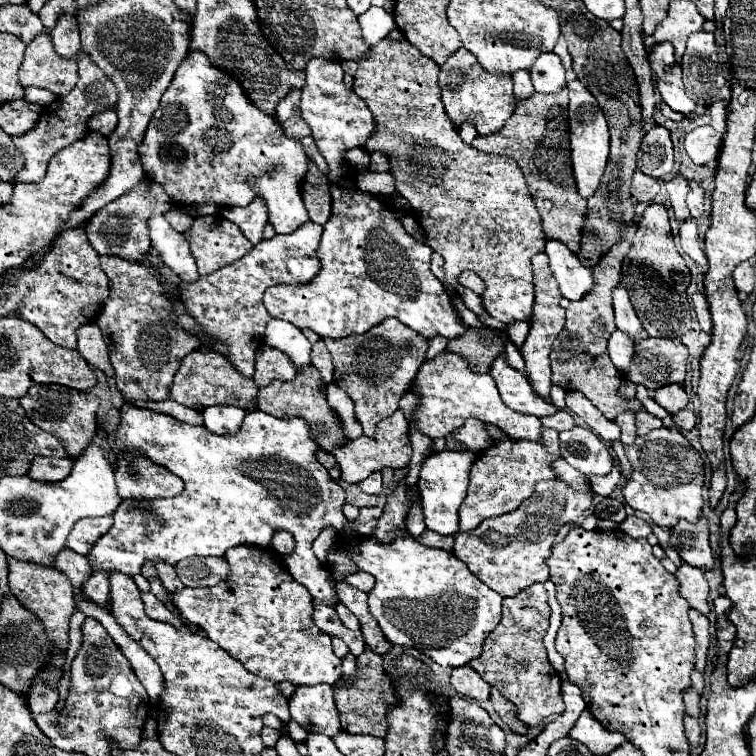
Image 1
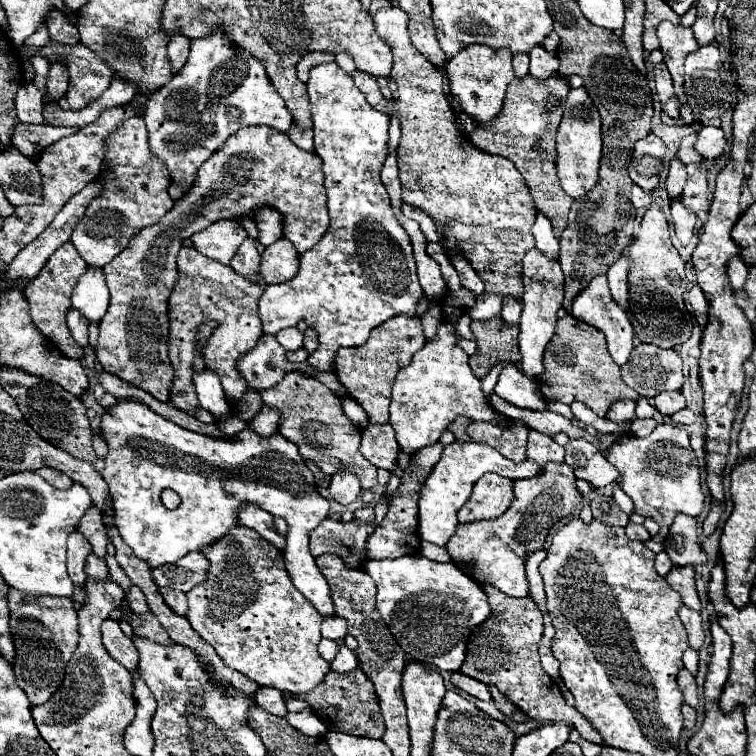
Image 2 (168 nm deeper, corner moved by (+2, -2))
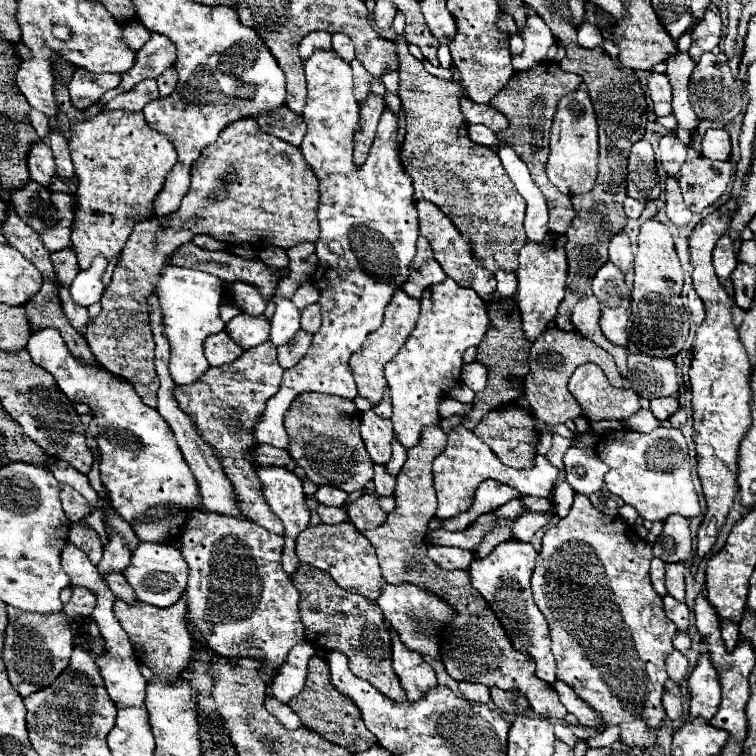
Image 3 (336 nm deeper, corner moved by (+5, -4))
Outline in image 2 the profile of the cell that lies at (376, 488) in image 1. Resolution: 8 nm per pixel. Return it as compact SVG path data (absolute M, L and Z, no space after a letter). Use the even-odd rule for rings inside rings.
M295 370L295 372L287 372L283 382L263 390L261 398L265 406L279 410L281 414L279 432L299 446L299 452L305 460L315 462L325 474L335 474L341 470L341 466L347 472L355 472L361 480L363 490L371 490L373 486L377 486L377 468L369 460L365 460L359 452L361 430L355 428L351 420L347 420L345 412L341 412L339 408L337 396L327 386Z

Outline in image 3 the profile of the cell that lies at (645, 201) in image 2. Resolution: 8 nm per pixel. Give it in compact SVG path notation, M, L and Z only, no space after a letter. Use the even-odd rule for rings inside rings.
M632 198L624 200L624 212L628 218L640 218L642 210L644 210L644 206L638 200L632 200Z

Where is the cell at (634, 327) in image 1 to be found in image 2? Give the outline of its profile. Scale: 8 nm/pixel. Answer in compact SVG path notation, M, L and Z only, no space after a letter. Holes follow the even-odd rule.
M625 254L607 272L611 296L617 302L617 306L621 306L623 310L629 308L629 302L627 302L627 272L629 272L629 260L627 260Z

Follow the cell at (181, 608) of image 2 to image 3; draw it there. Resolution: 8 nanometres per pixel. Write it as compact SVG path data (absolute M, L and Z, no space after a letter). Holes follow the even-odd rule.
M122 600L114 604L114 614L128 634L128 638L134 644L136 658L146 664L158 678L164 678L166 682L172 682L174 678L180 678L188 664L188 654L192 648L192 640L188 638L188 630L184 626L184 610L186 602L178 600L168 610L160 610L148 604L128 605Z

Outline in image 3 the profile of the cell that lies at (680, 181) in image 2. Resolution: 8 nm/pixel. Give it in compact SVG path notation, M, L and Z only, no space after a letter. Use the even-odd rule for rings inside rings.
M676 132L660 138L660 164L670 176L676 176L680 172L680 166L686 160L686 150L688 146L676 136Z

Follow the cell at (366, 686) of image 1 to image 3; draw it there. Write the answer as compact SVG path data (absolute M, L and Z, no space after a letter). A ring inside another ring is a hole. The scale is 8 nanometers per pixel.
M314 656L308 666L308 678L306 678L304 690L296 698L292 698L288 702L288 706L300 716L304 726L318 732L328 742L344 746L352 752L362 752L376 744L376 738L372 738L370 730L364 726L364 722L360 722L360 712L356 710L356 706L352 706L352 702L348 702L348 698L344 698L332 686L332 682L328 678L328 664L326 664L326 660L320 660L318 656Z

